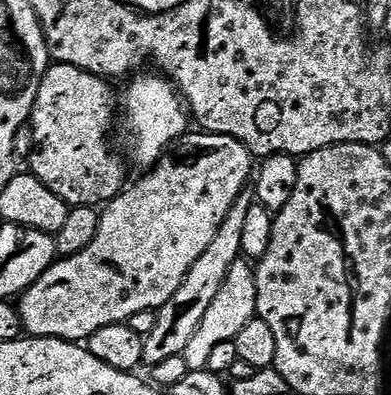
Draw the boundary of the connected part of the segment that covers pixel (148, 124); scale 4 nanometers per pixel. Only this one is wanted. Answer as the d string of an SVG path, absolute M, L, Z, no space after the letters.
M149 73L138 74L126 89L125 99L123 95L125 135L129 138L129 151L141 169L152 168L191 127L190 112L172 82L161 73L145 74Z

